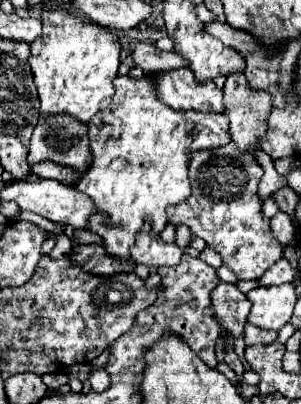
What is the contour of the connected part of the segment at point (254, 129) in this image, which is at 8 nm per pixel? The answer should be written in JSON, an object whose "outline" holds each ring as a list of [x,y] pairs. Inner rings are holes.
{"outline":[[[234,72],[224,84],[224,104],[230,118],[230,136],[242,152],[250,144],[260,142],[266,134],[266,118],[270,114],[272,96],[266,90],[250,88],[242,72]]]}

